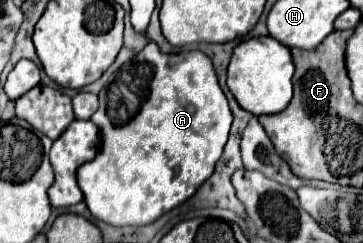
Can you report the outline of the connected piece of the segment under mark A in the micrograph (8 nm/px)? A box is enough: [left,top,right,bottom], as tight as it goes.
[77,43,233,227]

